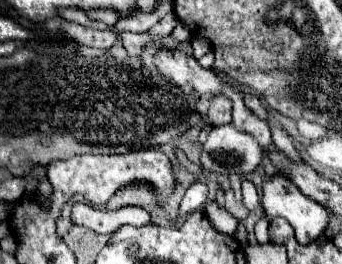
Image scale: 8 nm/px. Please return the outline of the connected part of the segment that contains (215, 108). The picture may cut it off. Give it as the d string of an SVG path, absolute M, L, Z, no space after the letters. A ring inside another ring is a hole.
M226 96L210 98L210 110L206 114L206 120L212 126L220 126L220 124L232 122L232 102L230 102L230 98L226 98Z

